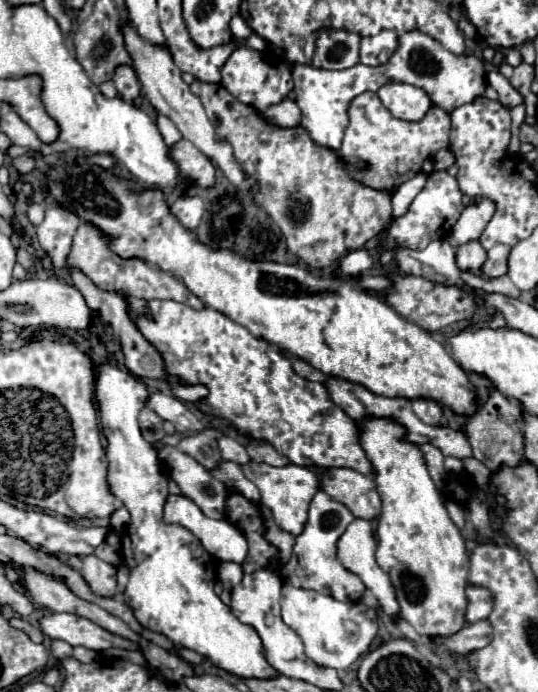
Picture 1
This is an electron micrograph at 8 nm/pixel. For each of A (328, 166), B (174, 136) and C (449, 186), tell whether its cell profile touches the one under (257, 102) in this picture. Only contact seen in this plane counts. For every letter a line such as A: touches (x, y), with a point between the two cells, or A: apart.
A: touches (238, 100)
B: apart
C: apart

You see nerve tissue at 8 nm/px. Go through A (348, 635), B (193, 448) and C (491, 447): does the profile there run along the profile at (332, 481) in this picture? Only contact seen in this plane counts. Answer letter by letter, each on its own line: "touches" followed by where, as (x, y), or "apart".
A: apart
B: apart
C: apart

